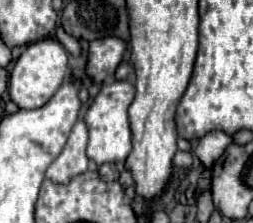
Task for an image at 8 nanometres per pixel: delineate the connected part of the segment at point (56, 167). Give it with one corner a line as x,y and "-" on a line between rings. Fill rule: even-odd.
77,121
71,129
67,145
59,153
59,157
47,167
45,177
55,183
69,183
73,177
81,175
89,167
89,157
85,153
87,147
87,127
85,121

